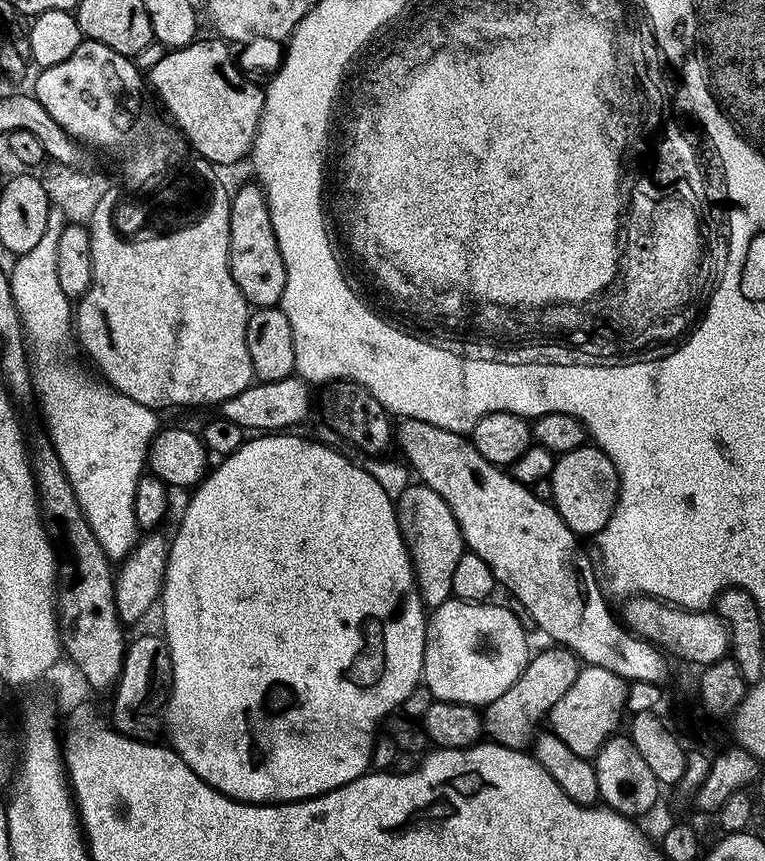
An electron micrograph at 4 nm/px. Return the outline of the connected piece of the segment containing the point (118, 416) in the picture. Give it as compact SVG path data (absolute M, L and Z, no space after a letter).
M49 207L47 214L46 231L42 234L42 239L33 246L31 250L28 250L26 254L17 257L13 263L13 268L10 268L8 277L9 284L11 286L11 292L13 294L13 300L19 310L22 325L25 330L25 337L30 343L30 356L34 361L34 387L38 397L38 408L44 411L44 420L46 425L46 431L48 433L49 440L52 441L54 450L58 454L58 458L62 462L62 466L66 470L66 478L70 482L70 486L74 490L74 494L78 498L78 506L84 511L84 517L86 522L90 526L90 530L94 530L94 538L98 538L98 542L102 546L102 550L107 554L109 561L120 562L123 561L124 557L136 547L138 539L138 529L136 527L136 519L134 518L134 490L138 490L138 482L140 477L145 475L146 465L148 462L148 448L152 444L153 438L156 437L158 431L158 423L156 424L157 413L153 409L142 406L142 402L134 402L134 398L124 396L120 392L117 392L111 384L105 382L103 379L97 378L95 375L87 376L82 369L76 364L71 364L67 360L68 342L72 340L72 315L73 307L72 302L66 298L62 291L62 286L59 285L58 281L58 270L57 270L57 250L58 250L58 239L62 236L62 230L66 226L65 220L62 218L62 212L56 210L53 207Z

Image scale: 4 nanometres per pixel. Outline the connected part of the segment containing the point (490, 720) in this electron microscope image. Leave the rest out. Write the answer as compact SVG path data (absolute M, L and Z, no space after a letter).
M559 646L537 651L529 659L528 664L518 674L518 682L502 694L493 704L487 705L486 722L491 739L507 748L527 749L541 735L543 726L551 717L558 702L562 702L562 694L574 686L574 678L578 678L582 664L573 652Z

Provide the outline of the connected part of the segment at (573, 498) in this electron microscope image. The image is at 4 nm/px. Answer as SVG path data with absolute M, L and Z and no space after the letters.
M585 446L578 450L559 453L552 471L552 499L556 513L570 526L577 537L595 537L603 530L614 514L616 500L620 497L618 470L611 458L601 448Z

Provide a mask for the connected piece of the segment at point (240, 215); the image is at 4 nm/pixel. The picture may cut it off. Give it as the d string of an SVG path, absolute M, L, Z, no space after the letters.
M256 182L244 184L237 193L231 195L231 198L228 247L230 274L238 290L242 290L245 300L253 309L275 308L284 299L286 266L278 250L278 238L274 238L268 199L264 197L263 188Z

